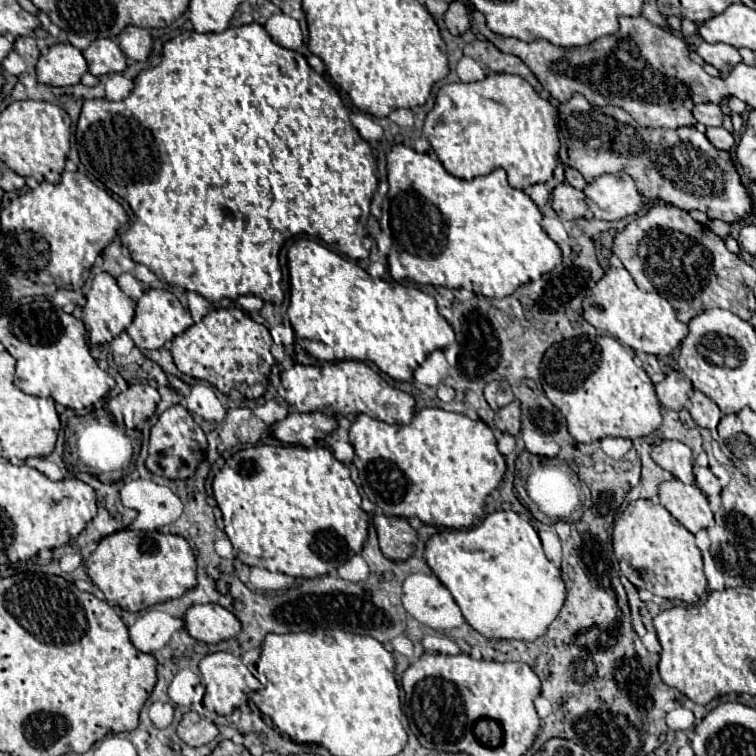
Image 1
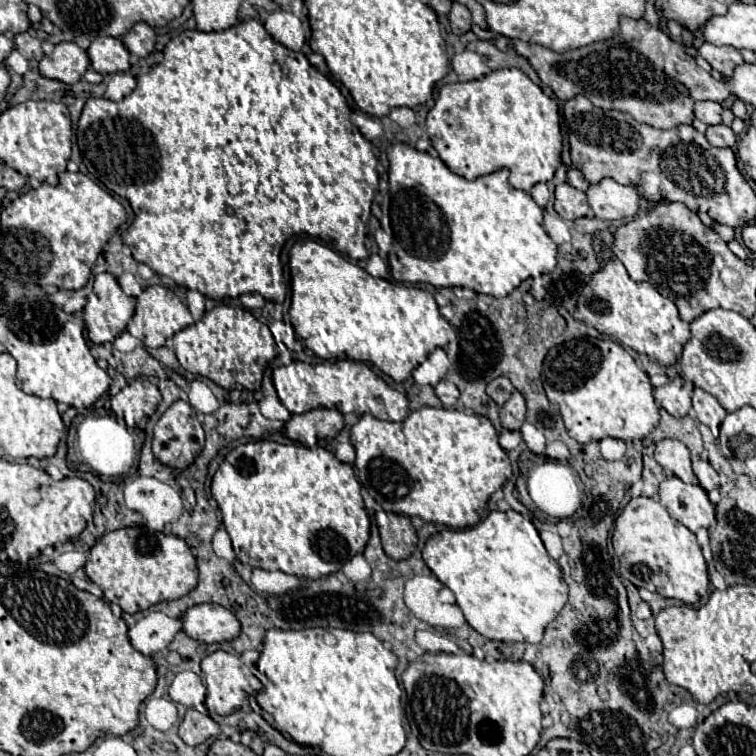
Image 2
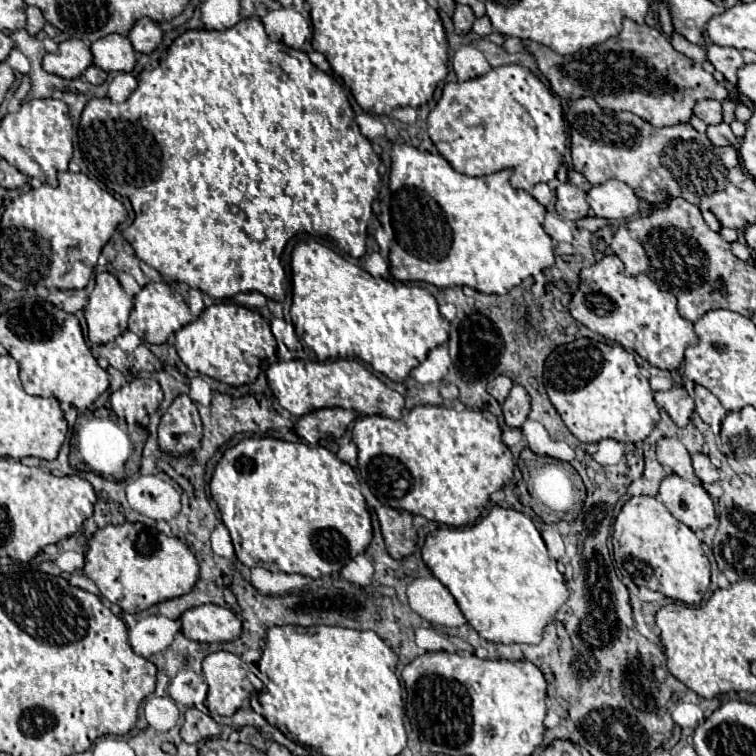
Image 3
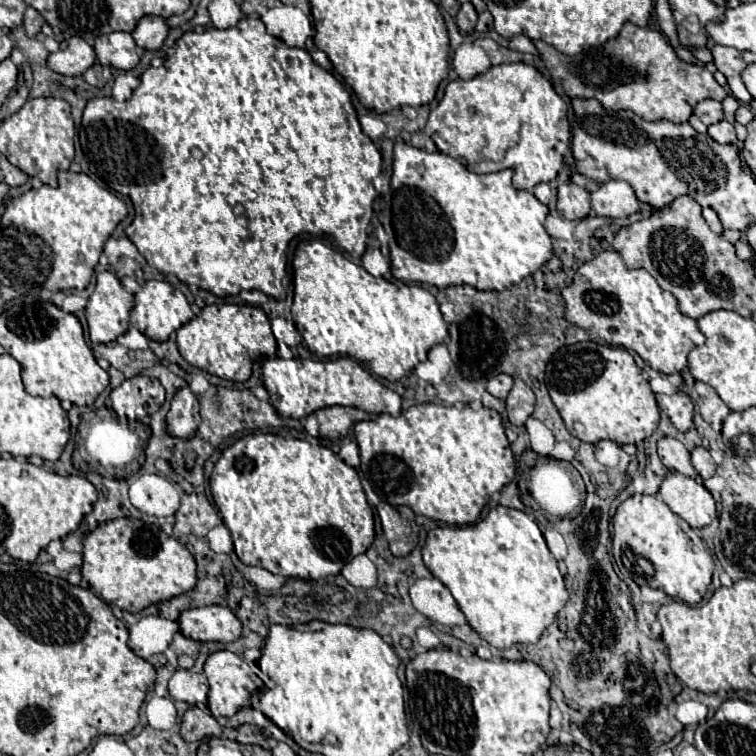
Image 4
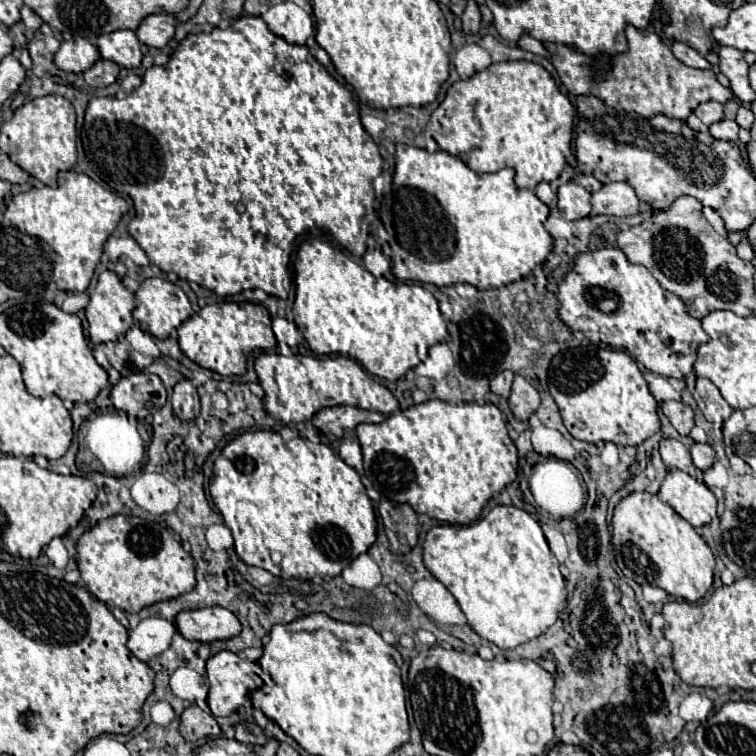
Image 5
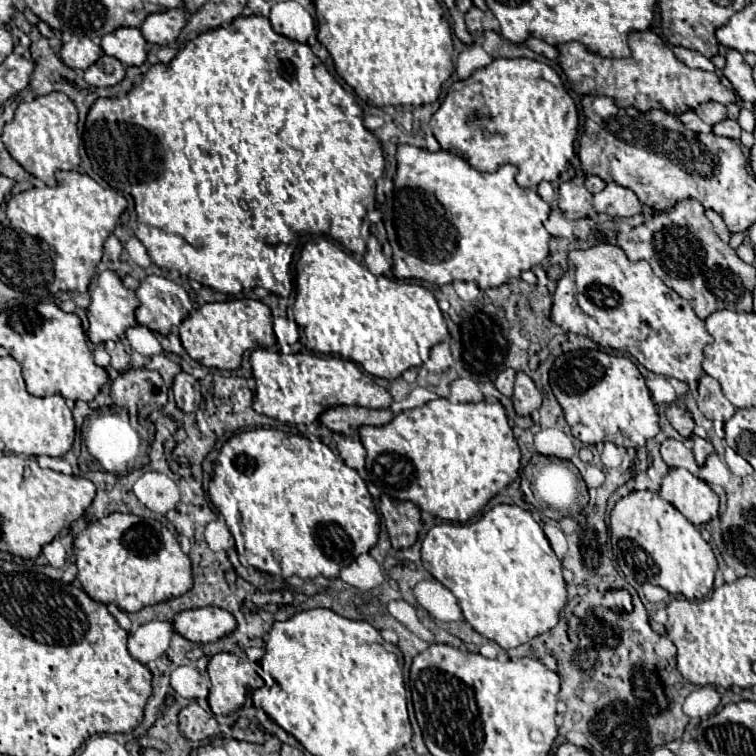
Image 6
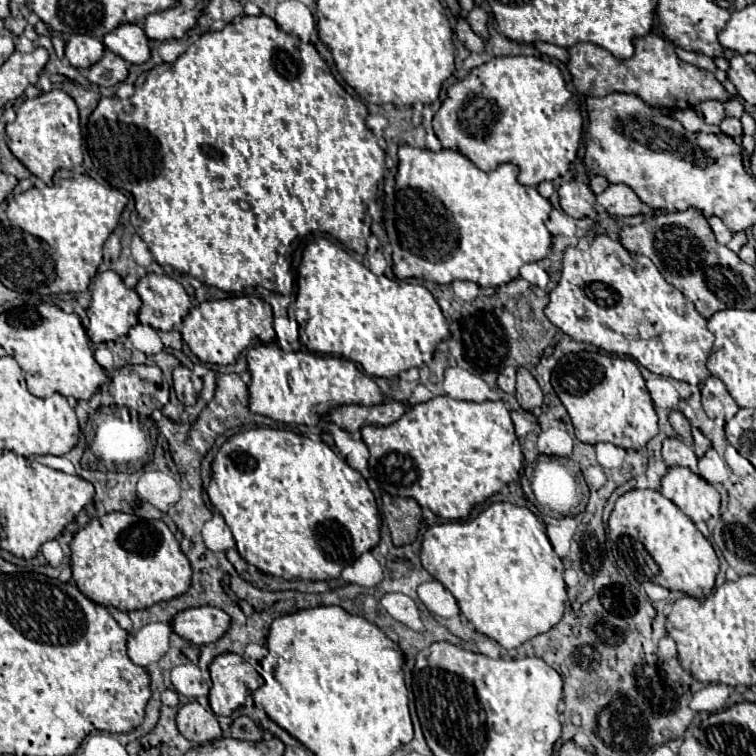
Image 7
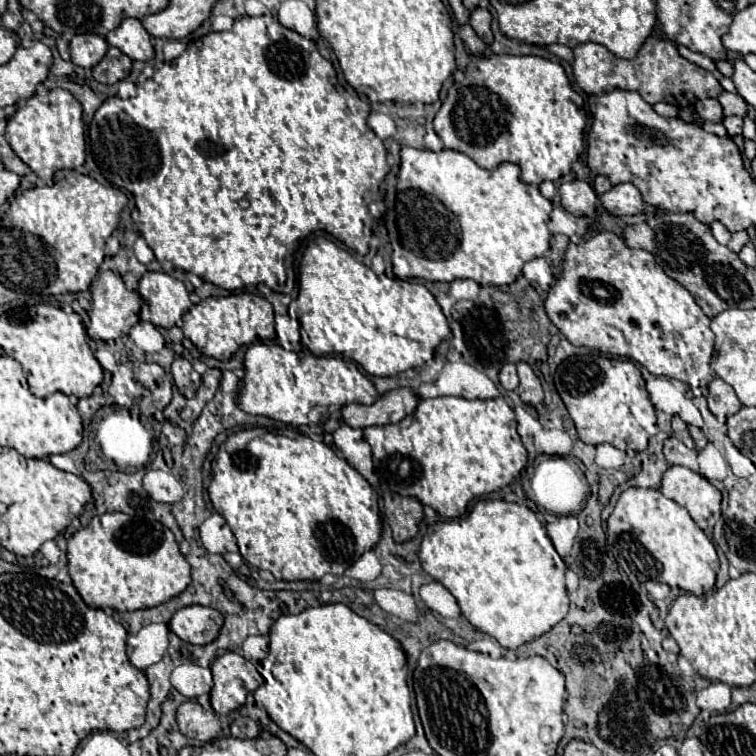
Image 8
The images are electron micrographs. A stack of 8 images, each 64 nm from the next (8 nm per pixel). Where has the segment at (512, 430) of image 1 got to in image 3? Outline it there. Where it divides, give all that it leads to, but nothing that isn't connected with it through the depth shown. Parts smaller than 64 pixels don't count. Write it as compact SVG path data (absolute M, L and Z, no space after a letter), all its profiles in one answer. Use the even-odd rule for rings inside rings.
M514 384L506 402L502 404L502 410L504 410L506 424L512 428L520 428L530 414L530 394L526 392L526 388L520 384Z

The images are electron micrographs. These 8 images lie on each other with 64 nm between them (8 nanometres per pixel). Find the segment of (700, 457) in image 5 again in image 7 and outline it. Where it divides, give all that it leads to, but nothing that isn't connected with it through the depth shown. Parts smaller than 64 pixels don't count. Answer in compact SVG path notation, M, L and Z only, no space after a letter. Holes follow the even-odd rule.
M692 428L692 438L694 438L694 452L700 458L710 448L710 440L698 428Z

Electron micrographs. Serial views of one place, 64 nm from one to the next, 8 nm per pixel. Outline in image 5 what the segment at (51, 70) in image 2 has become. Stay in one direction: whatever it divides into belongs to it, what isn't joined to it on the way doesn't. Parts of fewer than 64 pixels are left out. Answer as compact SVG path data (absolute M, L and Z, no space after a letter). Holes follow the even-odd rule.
M74 36L72 40L62 42L60 50L56 52L54 62L64 72L84 72L98 58L100 58L100 52L98 52L98 48L90 40L86 40L82 36Z

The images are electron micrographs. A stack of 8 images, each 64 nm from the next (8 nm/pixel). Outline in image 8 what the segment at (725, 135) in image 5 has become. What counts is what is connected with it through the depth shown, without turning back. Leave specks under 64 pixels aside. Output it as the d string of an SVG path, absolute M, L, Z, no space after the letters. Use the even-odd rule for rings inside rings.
M730 116L730 118L724 118L722 120L722 124L726 126L726 130L728 130L728 134L730 136L736 136L736 134L742 134L742 118L740 116Z

